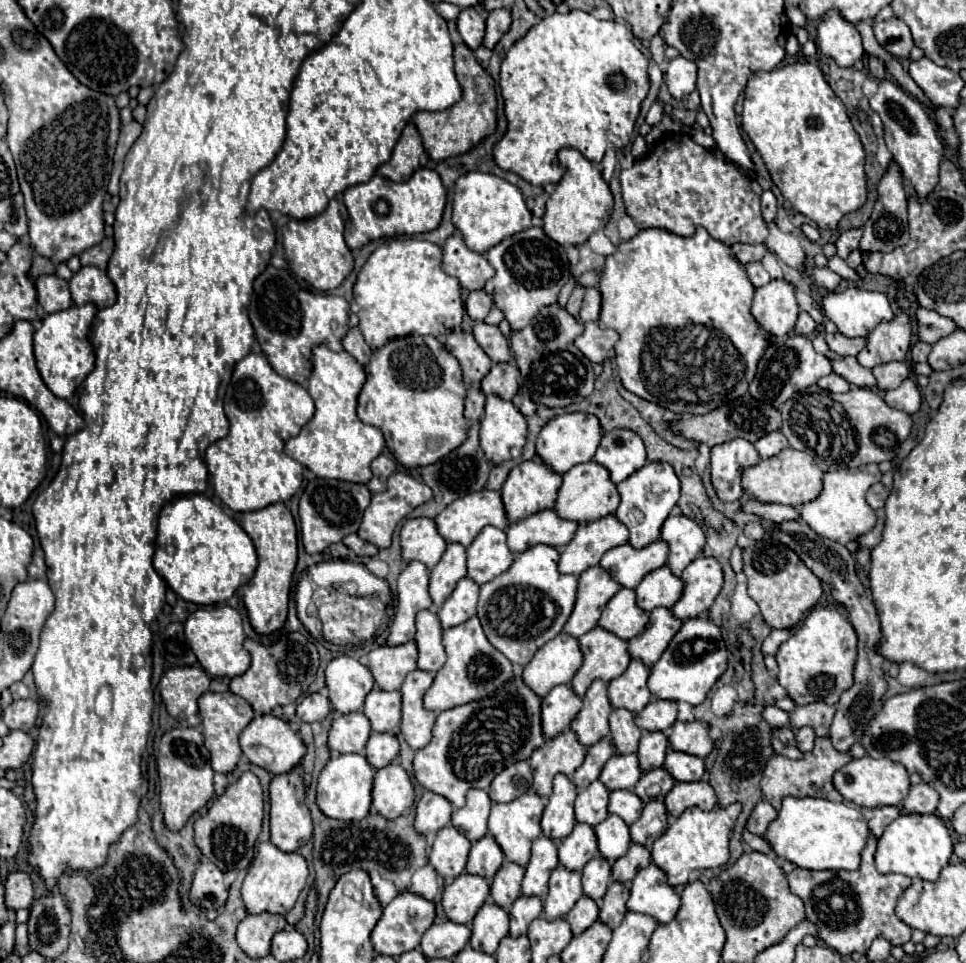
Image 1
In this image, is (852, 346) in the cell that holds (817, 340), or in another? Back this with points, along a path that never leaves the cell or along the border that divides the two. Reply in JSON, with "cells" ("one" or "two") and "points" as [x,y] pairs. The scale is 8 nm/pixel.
{"cells":"two","points":[[824,334],[824,338],[826,338],[826,344],[828,344],[828,348],[830,348],[832,352],[838,354],[838,356],[844,357]]}

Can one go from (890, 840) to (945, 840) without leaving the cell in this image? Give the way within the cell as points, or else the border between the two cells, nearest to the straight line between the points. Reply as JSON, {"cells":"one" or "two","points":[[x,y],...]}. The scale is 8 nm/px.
{"cells":"one","points":[[908,842],[920,851]]}

